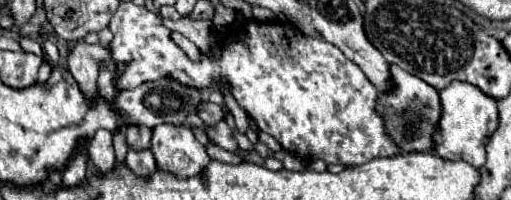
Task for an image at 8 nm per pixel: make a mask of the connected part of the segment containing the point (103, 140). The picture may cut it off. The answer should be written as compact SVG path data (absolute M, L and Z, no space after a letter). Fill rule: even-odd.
M98 129L88 143L88 155L100 173L112 171L116 165L114 147L112 147L112 133L106 129Z

